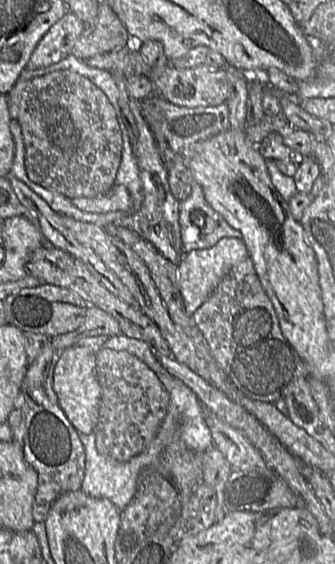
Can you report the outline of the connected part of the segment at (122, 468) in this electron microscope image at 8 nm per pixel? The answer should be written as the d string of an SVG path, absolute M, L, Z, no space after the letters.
M94 433L77 435L85 449L85 474L81 490L89 496L105 498L115 504L120 510L126 507L137 491L137 477L145 466L154 465L159 471L160 452L168 440L154 439L149 447L136 457L127 462L118 462L105 457L96 447L96 436Z

